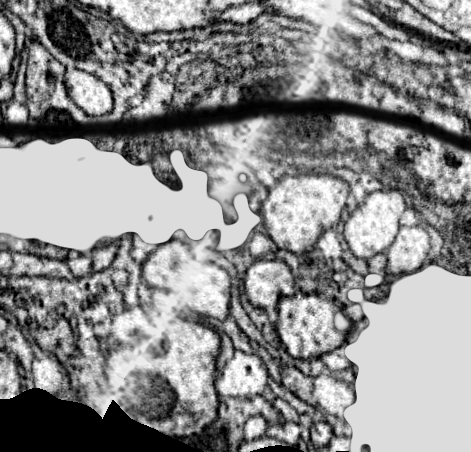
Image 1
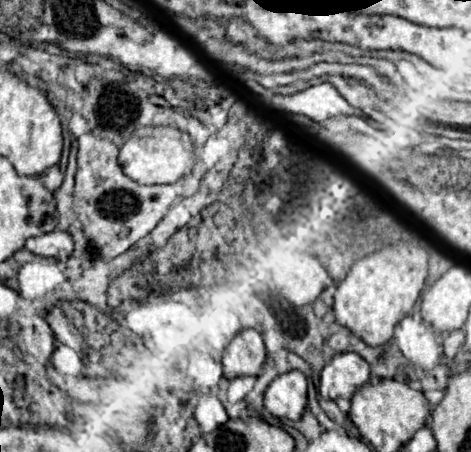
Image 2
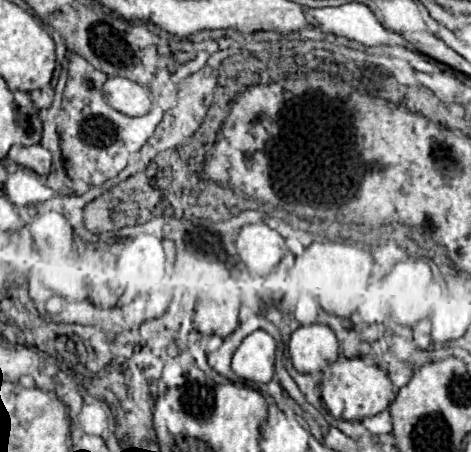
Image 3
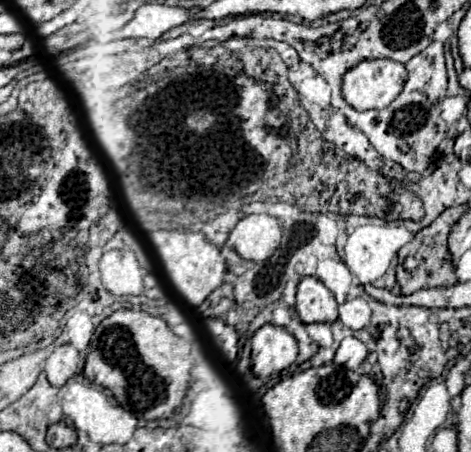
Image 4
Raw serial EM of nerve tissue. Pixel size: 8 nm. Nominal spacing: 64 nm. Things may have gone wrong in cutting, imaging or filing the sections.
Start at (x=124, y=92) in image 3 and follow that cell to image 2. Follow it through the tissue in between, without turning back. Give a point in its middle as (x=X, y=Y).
(x=158, y=154)

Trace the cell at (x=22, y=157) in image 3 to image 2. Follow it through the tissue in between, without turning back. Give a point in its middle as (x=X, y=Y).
(x=56, y=244)

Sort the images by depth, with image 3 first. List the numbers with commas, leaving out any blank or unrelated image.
3, 1, 4, 2

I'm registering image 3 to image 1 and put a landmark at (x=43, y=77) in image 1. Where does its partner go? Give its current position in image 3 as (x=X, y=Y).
(x=84, y=86)

